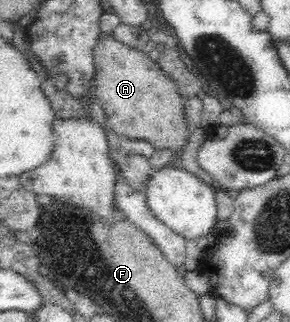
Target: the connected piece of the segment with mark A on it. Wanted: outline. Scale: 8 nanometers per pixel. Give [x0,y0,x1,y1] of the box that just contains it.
[92,33,192,155]

